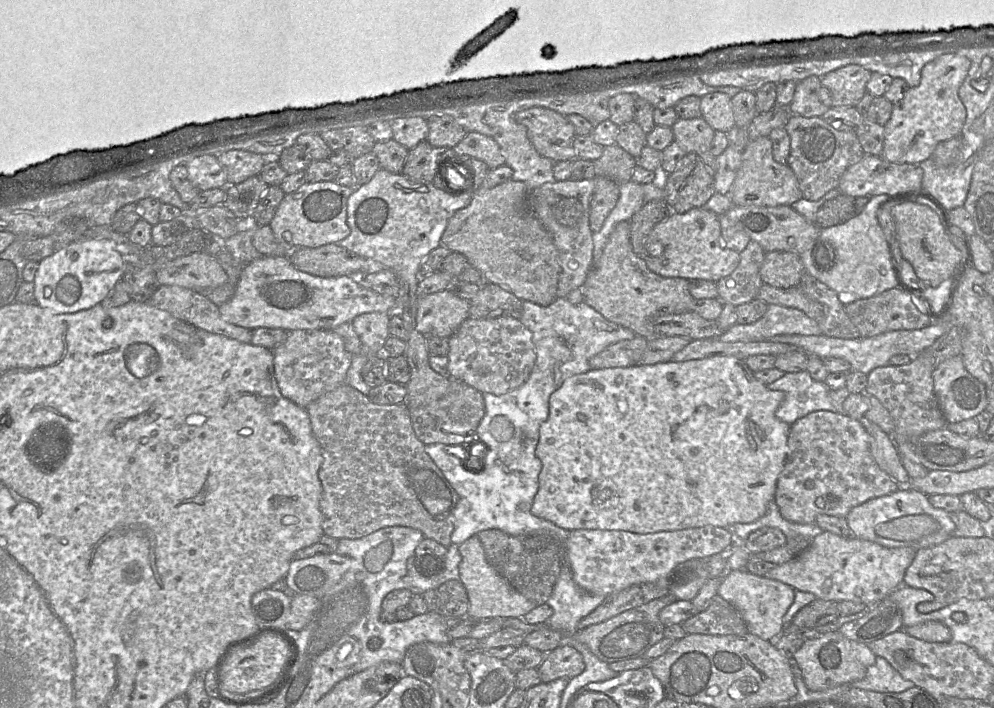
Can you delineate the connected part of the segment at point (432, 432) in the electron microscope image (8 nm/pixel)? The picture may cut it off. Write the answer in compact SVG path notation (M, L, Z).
M451 378L447 392L440 399L409 410L414 432L425 445L442 443L464 447L472 443L474 449L476 429L485 415L485 402L480 391L463 381Z

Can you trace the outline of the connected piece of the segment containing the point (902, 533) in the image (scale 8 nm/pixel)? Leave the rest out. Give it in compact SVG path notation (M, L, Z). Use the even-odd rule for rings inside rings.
M926 514L908 515L877 525L879 536L896 541L910 542L934 533L938 522Z

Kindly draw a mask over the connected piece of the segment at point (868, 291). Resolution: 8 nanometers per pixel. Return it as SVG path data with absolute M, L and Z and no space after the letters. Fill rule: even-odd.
M885 194L872 196L862 212L856 217L843 224L835 225L829 228L823 228L820 230L816 251L819 247L819 243L820 245L827 245L831 248L834 253L834 265L830 269L821 269L816 264L815 246L812 250L807 250L800 255L806 273L815 277L822 283L826 284L829 288L836 291L845 305L850 301L856 299L867 299L896 287L895 275L891 267L891 250L878 220L878 207L884 198Z

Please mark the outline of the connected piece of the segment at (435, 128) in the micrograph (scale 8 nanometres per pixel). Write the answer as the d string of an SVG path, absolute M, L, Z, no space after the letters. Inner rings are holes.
M438 116L427 120L426 142L436 148L454 148L465 137L464 130L453 118Z

